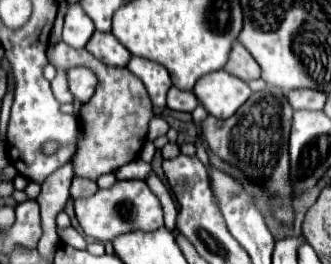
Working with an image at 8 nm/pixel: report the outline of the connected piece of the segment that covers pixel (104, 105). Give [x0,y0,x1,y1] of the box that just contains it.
[48,43,154,181]

